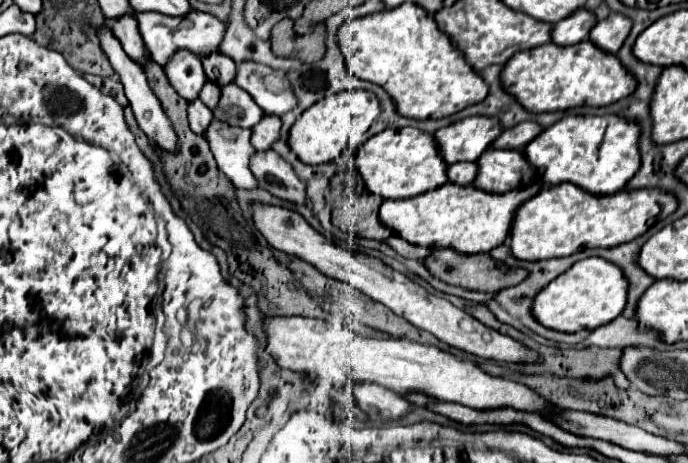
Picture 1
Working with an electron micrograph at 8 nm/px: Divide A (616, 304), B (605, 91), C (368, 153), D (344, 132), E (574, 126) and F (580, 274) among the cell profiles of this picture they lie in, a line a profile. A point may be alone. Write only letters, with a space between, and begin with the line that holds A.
A F
B
C
D
E

